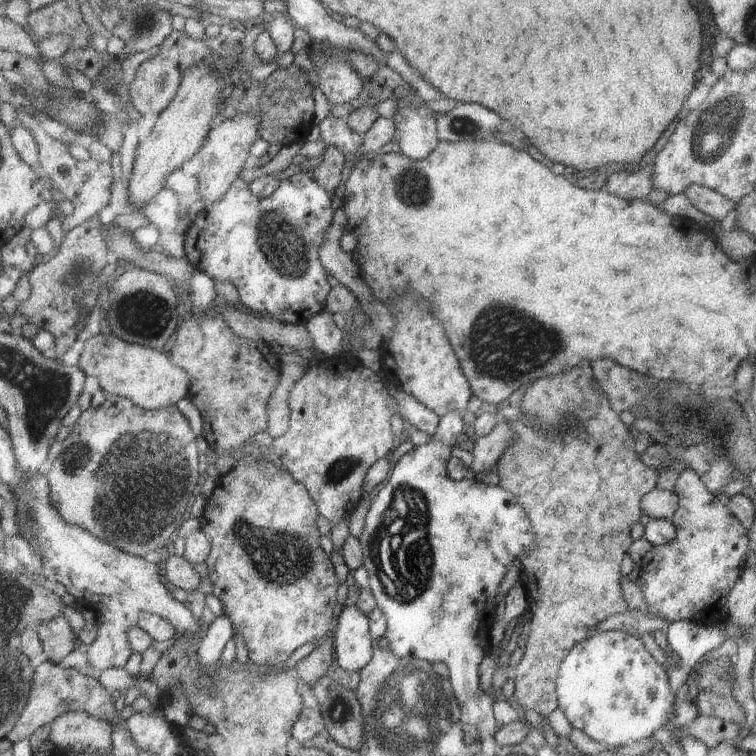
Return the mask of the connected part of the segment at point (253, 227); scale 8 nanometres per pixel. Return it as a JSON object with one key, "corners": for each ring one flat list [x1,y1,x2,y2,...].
{"corners":[[296,173,292,177,282,180,277,190,271,196,264,199,257,198,250,189,250,184,237,177,236,182,225,193,224,199,218,200,211,205,205,205,202,210,196,213,185,232,183,241,183,244,185,243,185,257,187,262,190,262,197,271,203,271,213,280,231,281,240,292,241,305,249,307,255,315,264,312,267,313,269,318,277,319,284,323,303,323,305,325,309,319,326,310,326,300,333,288,329,284,329,278,327,278,329,276,328,269,320,261,320,246,324,243,325,233,333,224,337,205,338,201,332,200,328,190,317,184,317,181,309,173]]}

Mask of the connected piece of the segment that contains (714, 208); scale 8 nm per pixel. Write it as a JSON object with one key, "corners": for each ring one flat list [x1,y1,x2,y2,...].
{"corners":[[692,184,681,193,697,210,711,216,715,221,722,221,725,215,734,210,735,203,732,200,704,186]]}

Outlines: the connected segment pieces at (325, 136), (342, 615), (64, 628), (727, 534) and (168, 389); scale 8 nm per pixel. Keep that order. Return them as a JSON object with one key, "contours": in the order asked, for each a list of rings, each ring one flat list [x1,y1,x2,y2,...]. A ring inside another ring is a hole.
{"contours":[[[328,116,319,124,320,136,327,146,340,148,346,155,361,151,363,135,350,129,346,117]],[[356,604,340,607,333,634,331,642,340,668,350,674,372,662,370,618]],[[63,615,40,625,38,633,44,644,43,659,53,661,55,664,59,664,78,647,76,634]],[[686,468,678,474,672,492,676,494,678,505,668,521,674,526,675,538,664,545,651,547,637,564,643,581,639,590,642,592,645,608,651,615,665,618,667,622,685,619,721,629,728,620,728,612,724,607,727,593,733,588,743,568,748,543,746,530,727,510,724,502,701,484,692,468]],[[111,332,94,336,82,345,81,355,76,363,86,375,98,379,105,394,128,398,148,411,172,407,180,400,189,398,191,377,184,368,173,362,170,353,130,343]]]}

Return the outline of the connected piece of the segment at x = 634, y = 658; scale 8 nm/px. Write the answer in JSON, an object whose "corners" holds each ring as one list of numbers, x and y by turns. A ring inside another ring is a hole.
{"corners":[[601,631,593,634,593,636,580,642,573,650,567,655,564,663,562,664,560,675,557,679,557,692,560,699,560,708,567,715,574,728,581,729,586,732,591,738,597,742,620,747,628,745,633,741,642,741,644,738,650,737,652,732,665,726,669,721,666,720,667,716,671,716,671,690,667,686,667,676,663,672,663,668,659,668,659,664,645,652,645,648,641,646,641,642,637,638,633,638,631,634,625,634,623,631]]}

